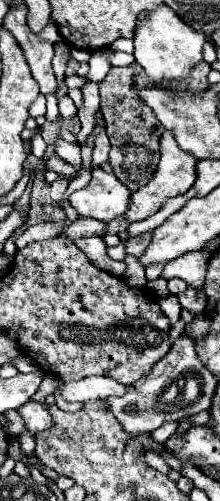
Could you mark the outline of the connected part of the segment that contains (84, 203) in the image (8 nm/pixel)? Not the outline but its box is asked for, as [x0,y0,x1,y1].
[68,169,132,221]

